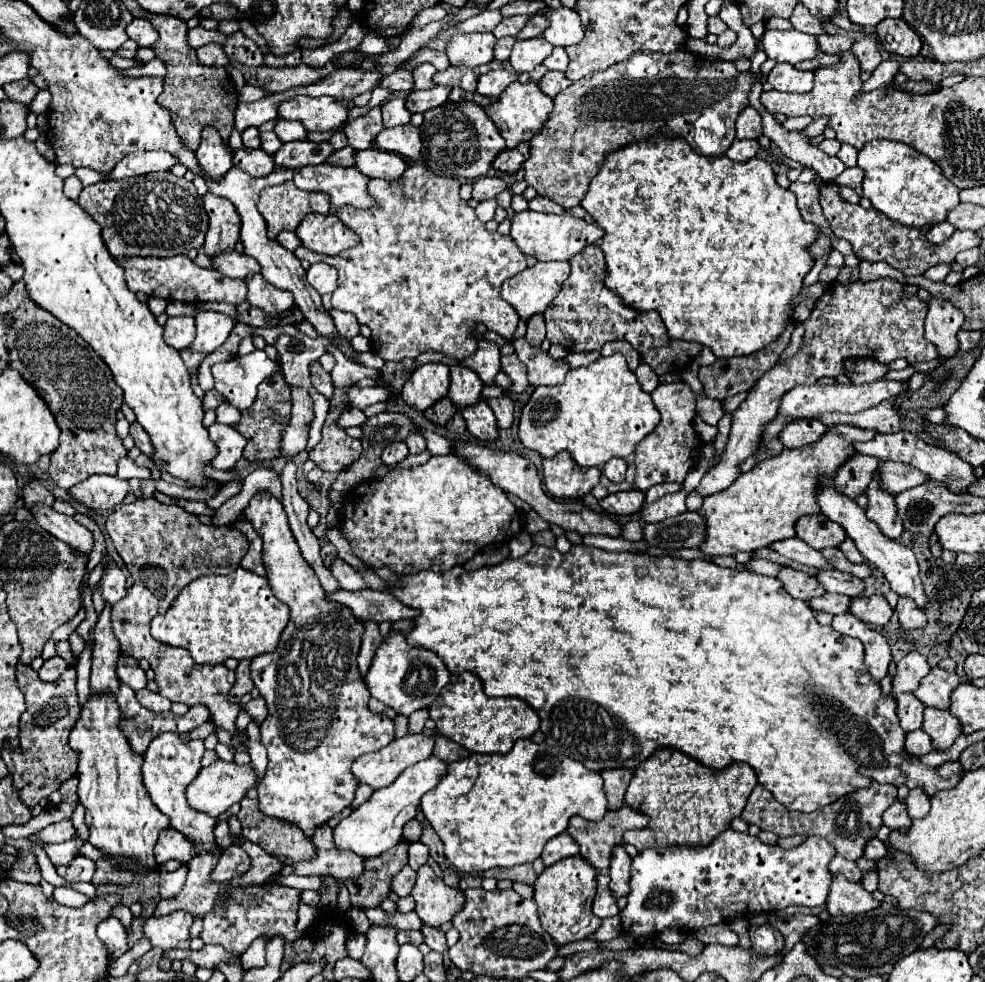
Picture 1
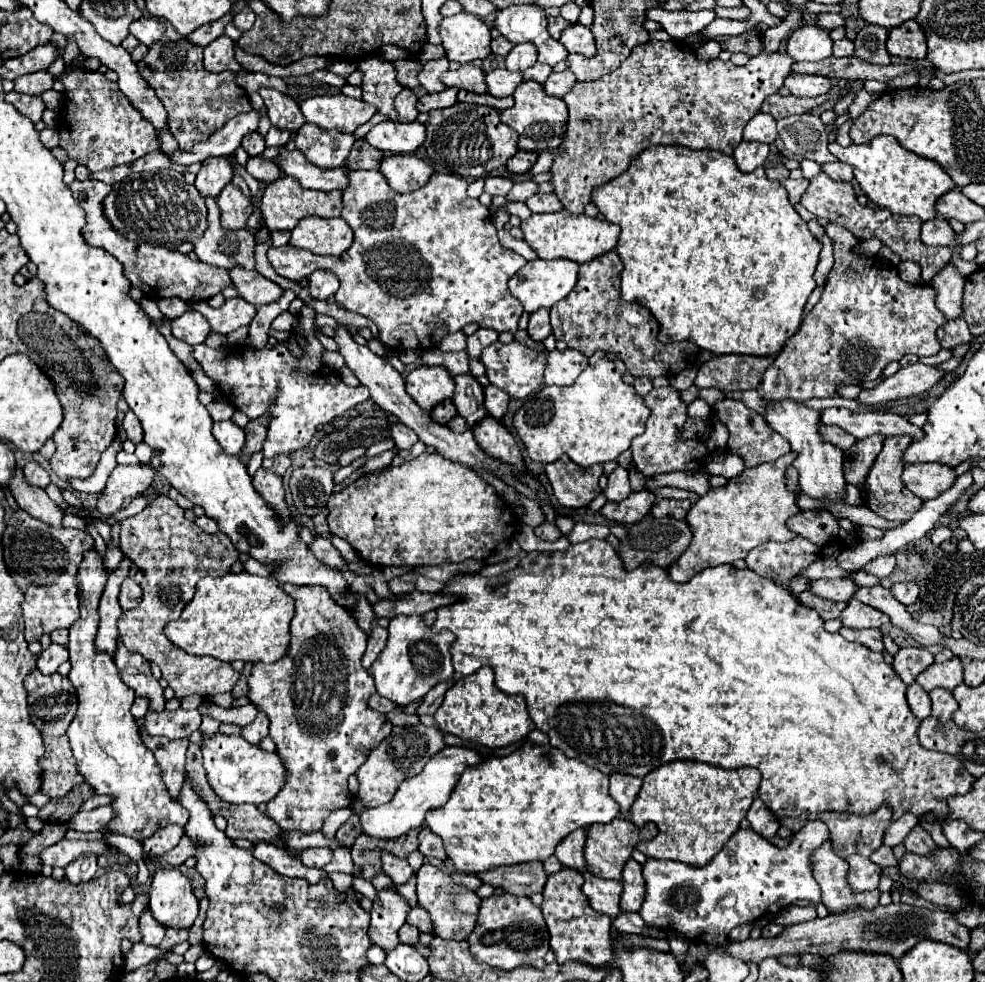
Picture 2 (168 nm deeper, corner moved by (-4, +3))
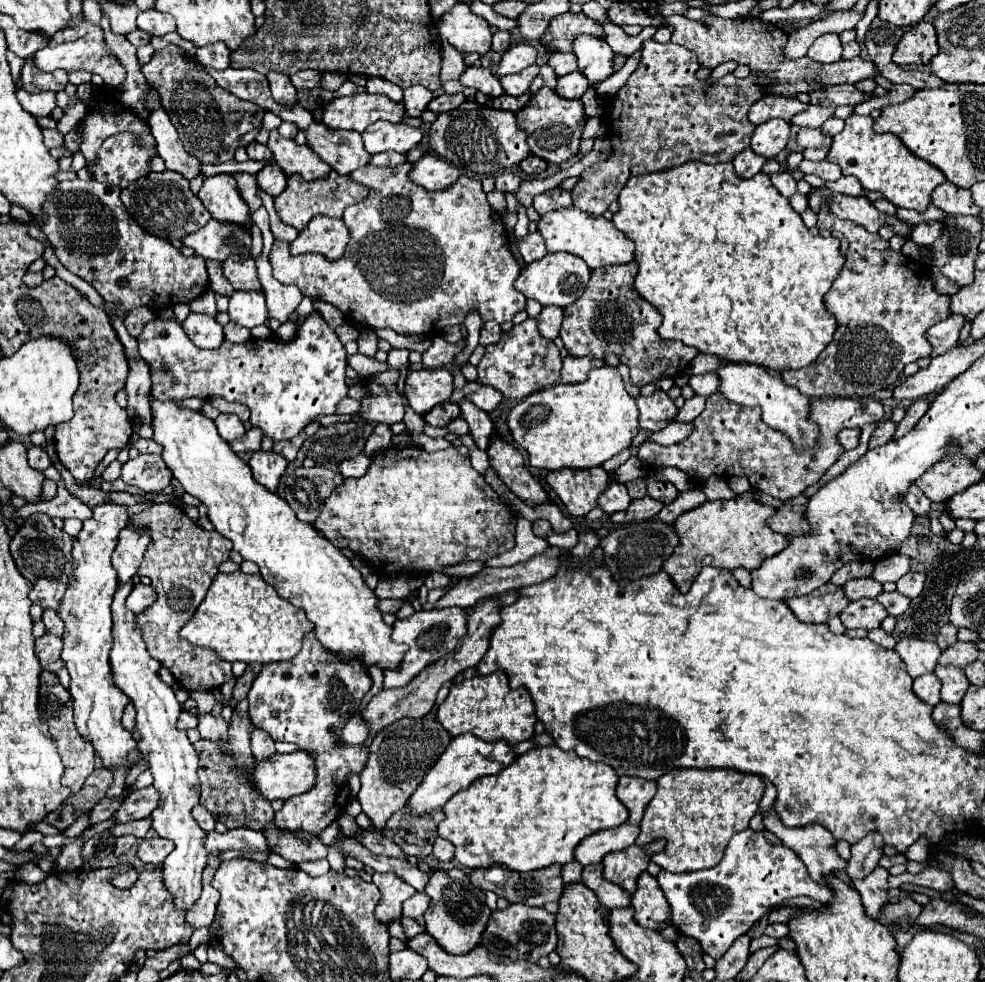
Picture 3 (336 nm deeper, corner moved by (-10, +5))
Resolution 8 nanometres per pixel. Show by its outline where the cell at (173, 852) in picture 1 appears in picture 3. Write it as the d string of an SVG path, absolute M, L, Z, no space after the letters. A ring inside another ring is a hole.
M160 836L144 838L138 846L138 858L146 864L162 864L170 852L172 852L172 842Z

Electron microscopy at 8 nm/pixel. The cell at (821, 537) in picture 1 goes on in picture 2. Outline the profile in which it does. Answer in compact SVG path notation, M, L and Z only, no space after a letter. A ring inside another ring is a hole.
M804 510L786 520L788 530L816 544L828 544L838 538L838 520L826 510Z

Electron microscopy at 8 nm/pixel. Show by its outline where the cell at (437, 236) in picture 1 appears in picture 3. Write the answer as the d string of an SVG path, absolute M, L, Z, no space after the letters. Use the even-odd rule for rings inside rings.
M410 162L394 168L362 166L354 170L350 178L368 186L368 196L348 206L344 220L350 230L350 242L342 258L328 260L320 254L292 256L288 242L274 242L270 252L270 264L274 278L282 284L294 284L302 288L302 294L310 298L322 298L336 304L346 322L364 324L370 328L392 328L406 336L440 336L446 328L462 324L468 312L480 312L482 322L496 320L504 324L518 312L526 310L526 298L514 288L522 268L516 256L510 252L508 234L504 222L496 210L490 208L482 184L478 178L460 176L448 190L424 190L408 180Z

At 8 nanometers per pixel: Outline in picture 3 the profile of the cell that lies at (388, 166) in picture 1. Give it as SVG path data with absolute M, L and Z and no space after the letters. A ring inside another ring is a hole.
M422 156L412 164L410 180L426 190L442 190L448 188L456 178L460 176L460 170L456 166L450 166L438 156Z

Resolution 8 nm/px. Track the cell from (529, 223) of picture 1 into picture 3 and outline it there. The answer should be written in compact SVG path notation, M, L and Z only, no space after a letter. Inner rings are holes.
M576 206L544 214L538 222L538 232L546 240L548 252L570 252L574 256L580 256L592 270L608 264L624 264L634 258L634 246L624 232L616 230L604 216L590 216L586 212L580 212Z

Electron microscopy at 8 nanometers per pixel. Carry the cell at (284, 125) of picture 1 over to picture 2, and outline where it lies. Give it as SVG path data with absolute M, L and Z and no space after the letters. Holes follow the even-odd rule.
M266 88L264 92L260 92L260 96L268 108L268 118L274 128L296 132L306 122L300 112L298 102L294 98L290 98L288 94Z

